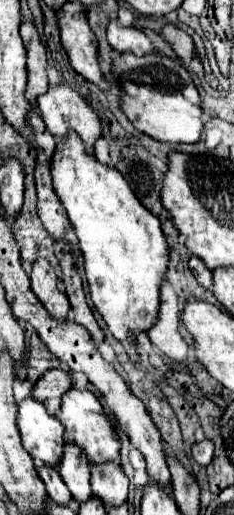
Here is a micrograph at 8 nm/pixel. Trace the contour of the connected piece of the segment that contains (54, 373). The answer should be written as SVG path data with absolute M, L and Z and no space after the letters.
M48 369L36 383L36 389L32 395L44 403L50 415L56 415L56 411L60 409L60 397L72 387L74 387L74 381L70 373L66 373L64 369Z

